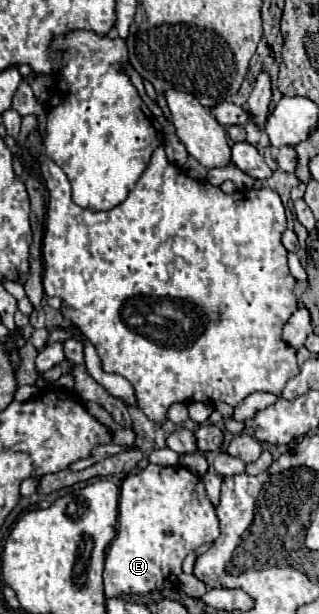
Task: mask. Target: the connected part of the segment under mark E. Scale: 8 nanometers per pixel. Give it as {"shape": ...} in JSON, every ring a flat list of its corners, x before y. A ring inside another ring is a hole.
{"shape":[[148,464,138,474,126,476,120,486,118,500,118,534,108,546,104,564,104,592,106,596,146,594,150,590,174,588,182,574,182,562,188,554,220,536,214,504,210,502,204,482,184,466,156,466]]}

